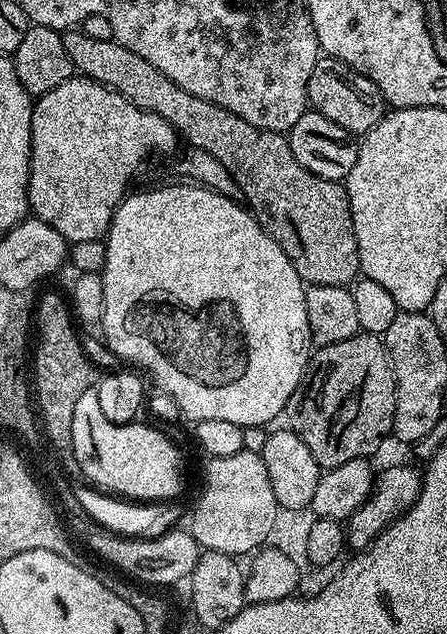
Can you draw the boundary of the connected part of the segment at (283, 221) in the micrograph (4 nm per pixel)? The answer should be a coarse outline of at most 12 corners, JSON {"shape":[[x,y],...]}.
{"shape":[[62,32],[82,78],[213,153],[304,284],[354,284],[342,182],[133,49]]}

